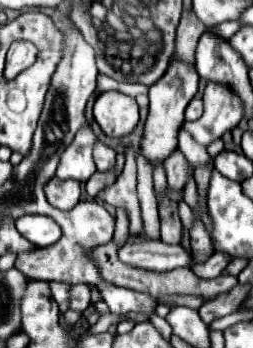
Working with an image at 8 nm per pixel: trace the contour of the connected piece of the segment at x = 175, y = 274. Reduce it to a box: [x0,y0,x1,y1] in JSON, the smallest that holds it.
[93,209,237,301]

